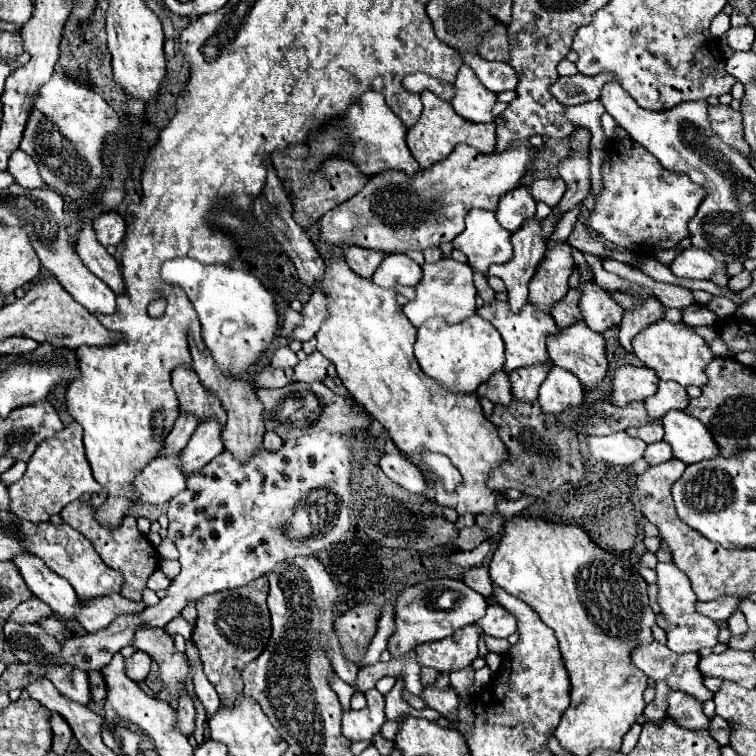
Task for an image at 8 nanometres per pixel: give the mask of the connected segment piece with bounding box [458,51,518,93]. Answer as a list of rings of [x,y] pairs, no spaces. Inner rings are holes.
[[[458,51],[458,53],[462,57],[462,61],[474,69],[474,73],[482,81],[482,85],[486,89],[490,89],[492,93],[514,89],[518,85],[516,73],[508,63],[490,63],[468,51]]]

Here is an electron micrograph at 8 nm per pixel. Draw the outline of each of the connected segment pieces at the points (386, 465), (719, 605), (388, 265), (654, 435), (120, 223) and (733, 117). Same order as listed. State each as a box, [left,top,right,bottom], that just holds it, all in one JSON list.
[[380,451,426,495],[696,597,740,621],[372,255,422,287],[626,423,664,443],[94,213,126,245],[708,105,752,161]]

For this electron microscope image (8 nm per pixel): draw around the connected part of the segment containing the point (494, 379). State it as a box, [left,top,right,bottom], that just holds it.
[476,369,514,405]

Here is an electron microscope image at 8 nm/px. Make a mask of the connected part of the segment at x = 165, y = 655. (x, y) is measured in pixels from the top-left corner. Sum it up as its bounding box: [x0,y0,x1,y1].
[134,629,188,699]

